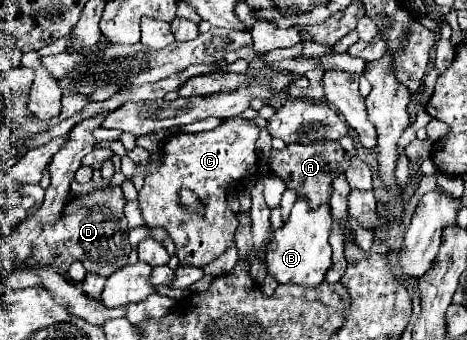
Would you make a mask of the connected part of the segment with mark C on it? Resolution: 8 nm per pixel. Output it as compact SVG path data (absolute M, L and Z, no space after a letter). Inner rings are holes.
M248 119L222 121L212 131L178 133L172 135L162 149L162 163L158 171L146 177L138 193L142 217L146 227L162 227L176 243L176 257L180 265L204 267L220 257L232 243L238 227L234 213L226 213L226 187L230 183L244 183L258 175L256 155L258 127ZM182 187L198 193L206 205L204 213L188 213L178 205L178 191Z

